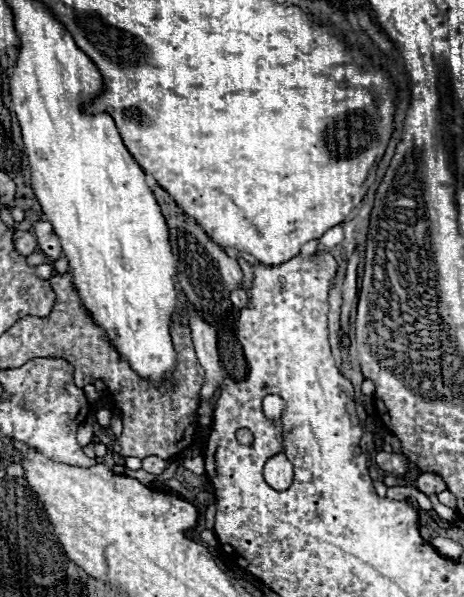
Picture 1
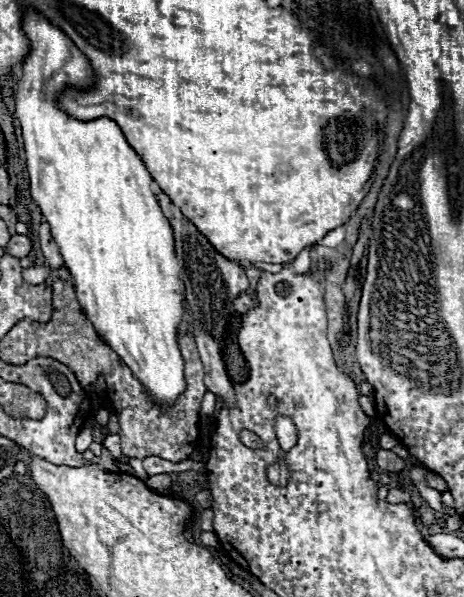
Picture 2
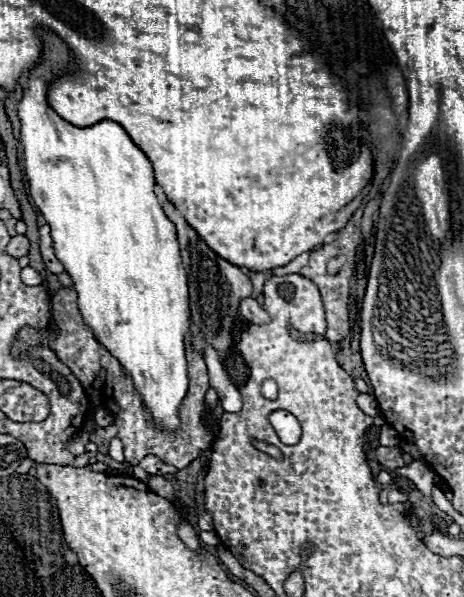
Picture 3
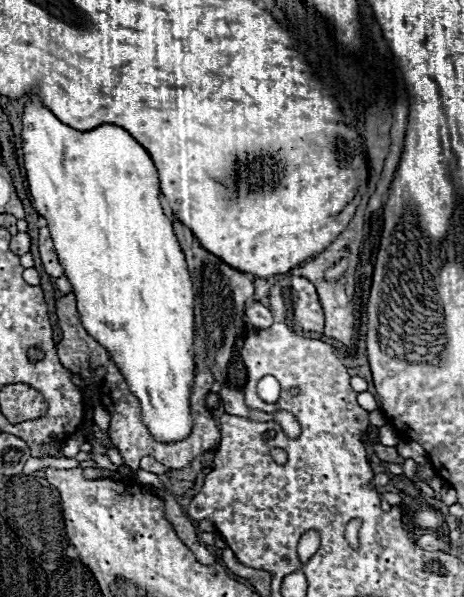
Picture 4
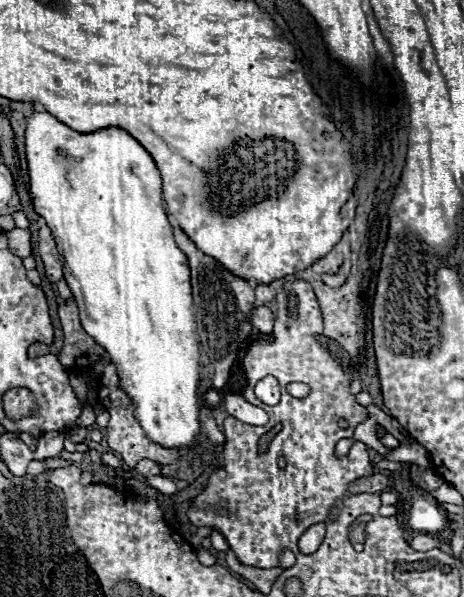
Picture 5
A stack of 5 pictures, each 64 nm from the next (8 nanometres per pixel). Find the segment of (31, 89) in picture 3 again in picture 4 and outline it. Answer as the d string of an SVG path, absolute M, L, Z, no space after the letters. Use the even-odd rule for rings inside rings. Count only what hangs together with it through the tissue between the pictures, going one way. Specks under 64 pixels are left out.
M26 104L26 110L22 114L22 140L24 140L24 164L26 164L26 176L28 176L28 184L30 184L30 196L32 196L32 204L36 208L36 212L40 216L44 216L48 220L48 228L54 240L54 248L58 252L60 264L64 268L66 278L72 284L72 292L78 300L78 312L80 312L80 320L82 326L86 328L86 332L100 342L110 358L116 362L116 366L120 368L130 392L138 398L140 406L142 406L142 424L150 430L150 434L158 440L158 442L180 442L184 438L190 436L194 420L192 420L192 408L190 408L190 394L192 394L192 386L194 386L194 292L192 292L192 282L190 282L190 274L188 274L188 266L184 260L184 252L180 250L180 244L176 242L174 230L172 230L172 222L166 218L162 204L160 204L160 180L158 180L158 170L150 158L150 154L120 126L114 124L104 124L98 126L94 130L88 132L80 132L74 130L66 124L62 124L48 108L44 108L42 104Z

